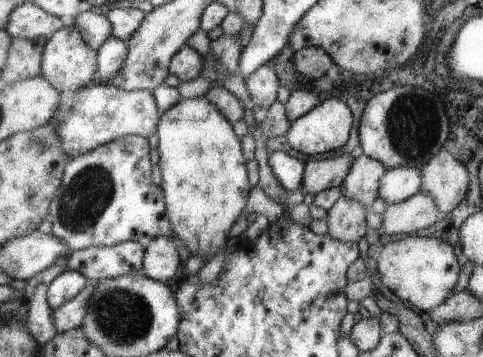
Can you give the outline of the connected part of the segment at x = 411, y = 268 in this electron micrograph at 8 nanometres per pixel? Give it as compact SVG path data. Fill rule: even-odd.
M409 235L391 241L377 250L377 268L382 282L399 300L427 316L454 293L460 278L461 266L455 246L436 237Z

